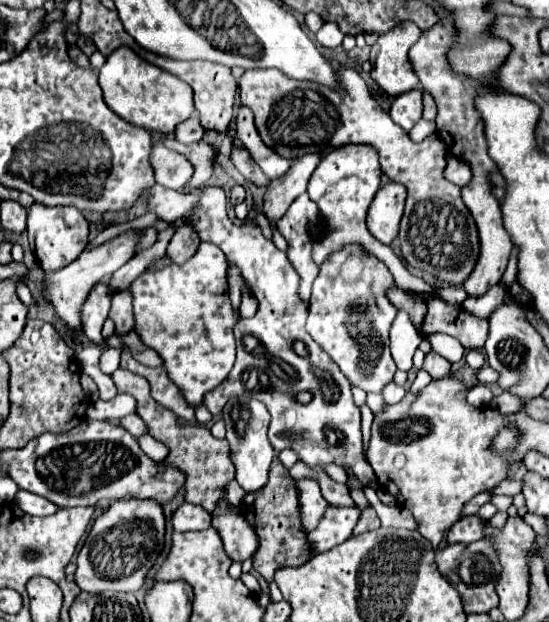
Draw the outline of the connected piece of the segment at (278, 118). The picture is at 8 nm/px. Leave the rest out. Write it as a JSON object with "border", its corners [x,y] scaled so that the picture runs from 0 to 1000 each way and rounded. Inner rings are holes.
{"border":[[[450,111],[435,127],[439,166],[461,178],[468,211],[486,236],[519,256],[552,246],[596,246],[603,236],[665,227],[683,236],[698,278],[741,301],[741,330],[730,352],[730,410],[734,416],[792,449],[836,458],[843,455],[872,410],[869,371],[858,346],[840,323],[836,301],[807,285],[814,240],[796,217],[752,230],[709,185],[676,159],[668,133],[643,111],[617,111],[625,146],[607,146],[563,130],[534,130],[505,111]]]}

